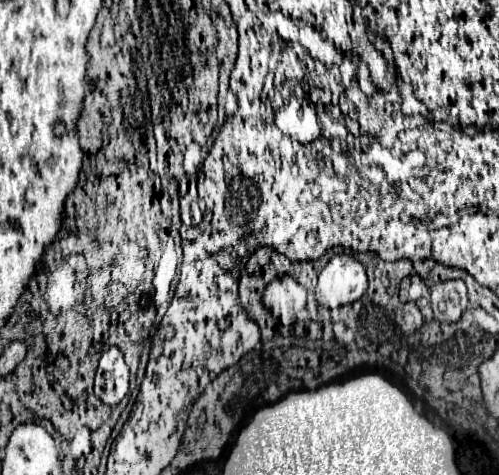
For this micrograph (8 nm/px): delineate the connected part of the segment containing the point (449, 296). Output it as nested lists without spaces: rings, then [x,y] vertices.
[[[444,281],[432,287],[432,311],[440,323],[458,321],[466,309],[468,293],[464,281]]]

